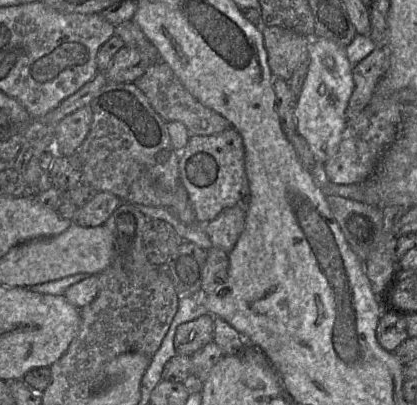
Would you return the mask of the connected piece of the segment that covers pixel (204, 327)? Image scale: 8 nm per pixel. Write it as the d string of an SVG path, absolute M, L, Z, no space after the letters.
M204 314L180 324L174 336L176 353L191 356L198 349L214 341L213 331L214 317L211 314Z

